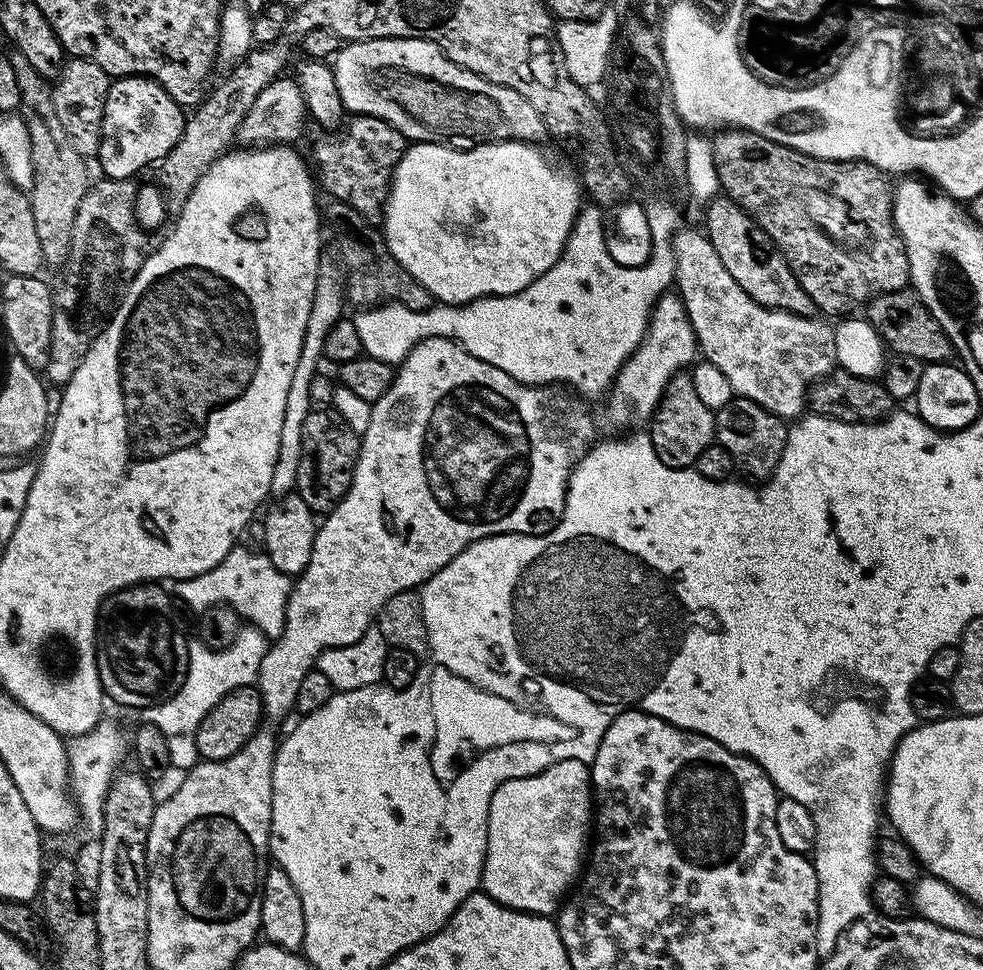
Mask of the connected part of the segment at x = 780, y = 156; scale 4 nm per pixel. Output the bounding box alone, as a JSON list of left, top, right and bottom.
[710,130,909,312]

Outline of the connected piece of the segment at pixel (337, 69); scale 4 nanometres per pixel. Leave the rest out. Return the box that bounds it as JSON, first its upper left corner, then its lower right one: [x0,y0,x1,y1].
[332,40,538,142]

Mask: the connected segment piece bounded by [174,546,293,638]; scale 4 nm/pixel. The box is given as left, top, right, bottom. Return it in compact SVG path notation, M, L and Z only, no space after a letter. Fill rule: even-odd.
M243 546L237 547L218 566L195 576L194 579L175 583L175 595L179 596L197 612L204 612L220 605L233 608L249 625L259 628L268 638L278 638L286 622L288 596L293 581L270 562L263 551L251 552Z

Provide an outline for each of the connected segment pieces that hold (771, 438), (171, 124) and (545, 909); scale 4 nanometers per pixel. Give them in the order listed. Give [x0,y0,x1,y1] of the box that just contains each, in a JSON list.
[[714,398,788,477],[98,76,186,180],[483,760,594,917]]

